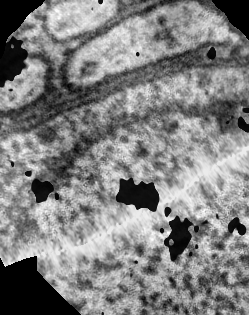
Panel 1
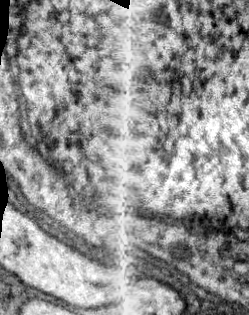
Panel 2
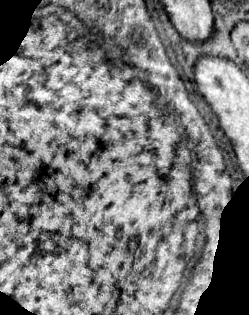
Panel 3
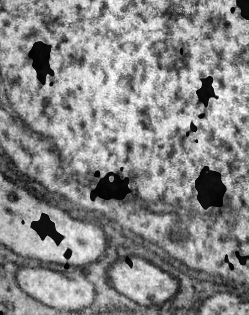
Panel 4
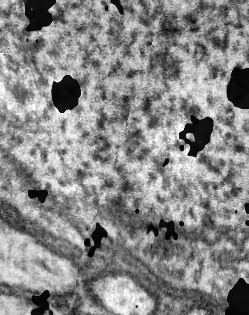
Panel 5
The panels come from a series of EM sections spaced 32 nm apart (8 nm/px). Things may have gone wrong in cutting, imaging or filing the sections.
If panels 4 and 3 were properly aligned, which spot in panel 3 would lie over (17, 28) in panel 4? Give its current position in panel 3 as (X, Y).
(146, 304)

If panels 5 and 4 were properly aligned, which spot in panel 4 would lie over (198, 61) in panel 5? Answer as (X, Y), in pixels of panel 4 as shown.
(204, 44)

